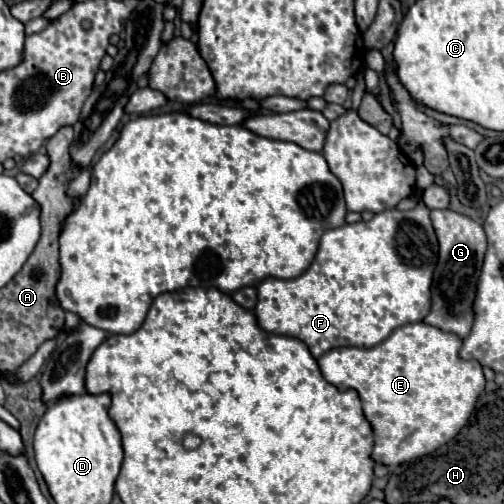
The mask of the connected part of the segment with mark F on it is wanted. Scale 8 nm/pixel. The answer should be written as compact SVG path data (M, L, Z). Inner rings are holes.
M418 198L416 208L408 212L384 210L372 220L344 224L322 234L318 254L310 268L298 278L266 278L258 284L256 318L262 330L302 340L314 358L338 346L372 348L386 340L390 332L408 322L420 322L430 308L430 286L438 262L438 240L430 222L430 210Z

